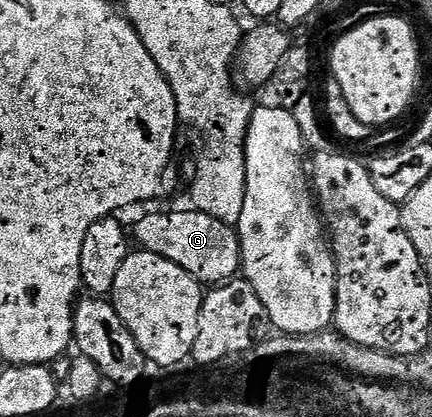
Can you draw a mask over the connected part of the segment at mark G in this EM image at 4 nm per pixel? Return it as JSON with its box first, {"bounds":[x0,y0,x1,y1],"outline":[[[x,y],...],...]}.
{"bounds":[133,207,243,287],"outline":[[[194,207],[186,208],[176,213],[151,213],[141,218],[135,225],[135,233],[133,229],[134,244],[136,241],[140,250],[156,253],[169,259],[169,263],[177,263],[177,267],[185,267],[185,271],[204,287],[236,280],[243,264],[236,226],[221,223],[221,219],[213,219],[213,215],[205,215]]]}

